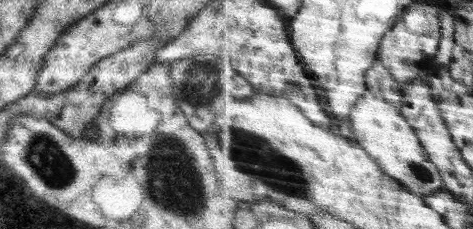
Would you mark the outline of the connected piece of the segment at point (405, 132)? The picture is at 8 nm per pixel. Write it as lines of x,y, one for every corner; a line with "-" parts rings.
373,90
369,94
361,96
362,100
356,105
355,112
351,112
353,130
357,134
357,142
367,149
367,152
379,161
379,165
387,174
405,183
411,192
420,197
433,196
446,190
446,184
442,173
431,160
429,151
422,144
422,138
418,136
416,129
407,121
401,109
395,108
383,96
377,96

